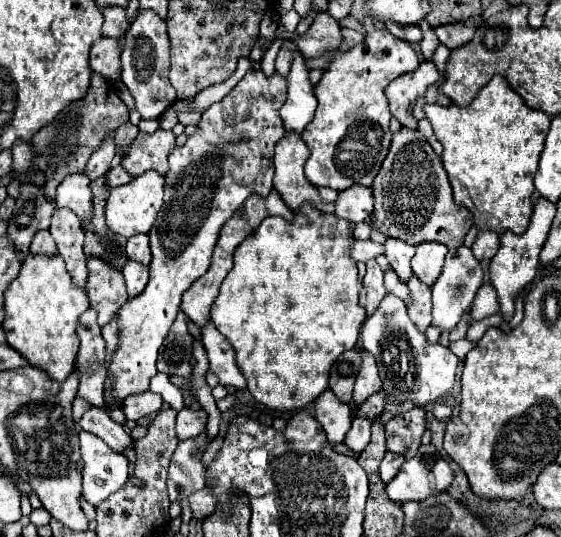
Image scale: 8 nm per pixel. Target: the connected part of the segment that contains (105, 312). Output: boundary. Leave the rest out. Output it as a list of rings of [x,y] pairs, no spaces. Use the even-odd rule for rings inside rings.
[[[87,256],[87,296],[91,308],[99,316],[99,326],[105,326],[127,302],[127,290],[121,270],[113,268],[99,256]]]

